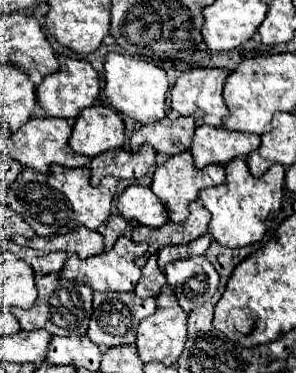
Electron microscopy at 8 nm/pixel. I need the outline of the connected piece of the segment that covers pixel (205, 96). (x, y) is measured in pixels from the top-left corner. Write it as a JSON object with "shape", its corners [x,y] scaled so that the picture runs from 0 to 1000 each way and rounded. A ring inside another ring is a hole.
{"shape":[[[639,185],[605,201],[578,239],[578,292],[605,308],[652,308],[679,292],[693,308],[666,335],[747,340],[747,319],[774,303],[753,271],[753,228],[767,185]]]}

